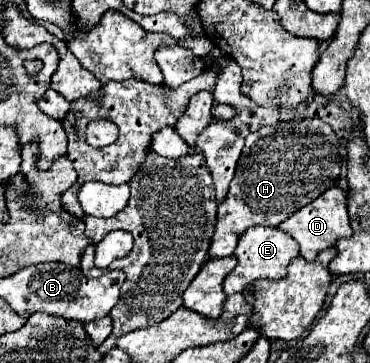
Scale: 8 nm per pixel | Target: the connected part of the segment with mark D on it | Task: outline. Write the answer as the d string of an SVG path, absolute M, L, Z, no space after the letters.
M339 187L327 189L321 197L317 197L315 201L311 201L297 213L293 213L287 221L283 221L281 229L299 243L301 257L313 261L317 257L317 253L333 247L337 243L337 239L349 237L353 233L351 225L349 225L349 217L347 217L347 193Z

